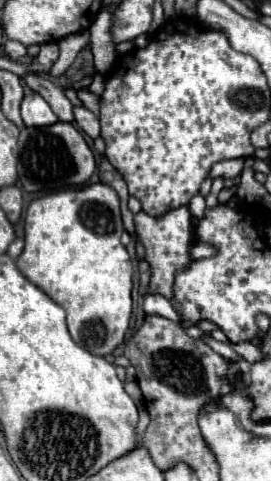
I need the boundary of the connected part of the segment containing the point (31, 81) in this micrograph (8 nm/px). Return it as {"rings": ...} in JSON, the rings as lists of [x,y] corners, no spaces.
{"rings":[[[32,73],[26,75],[26,83],[28,83],[28,87],[30,87],[32,91],[40,93],[40,95],[48,101],[48,105],[52,107],[52,111],[58,115],[60,121],[74,123],[74,113],[72,113],[74,105],[68,101],[68,97],[64,95],[64,91],[62,91],[58,85],[54,85],[54,83],[52,83],[50,79],[46,79],[46,77],[32,75]]]}

